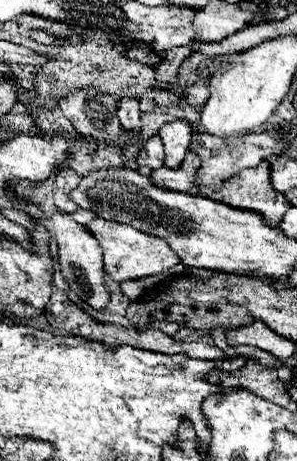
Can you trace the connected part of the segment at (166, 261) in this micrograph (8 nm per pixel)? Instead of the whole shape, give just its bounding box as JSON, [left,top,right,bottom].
[86,217,178,283]

